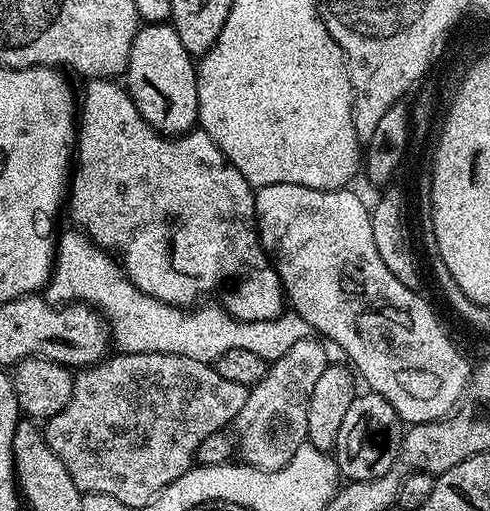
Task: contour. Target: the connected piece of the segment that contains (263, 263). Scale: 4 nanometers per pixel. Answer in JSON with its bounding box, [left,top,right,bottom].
[66,78,286,321]

